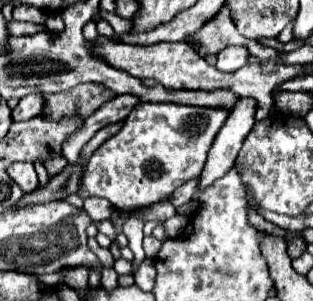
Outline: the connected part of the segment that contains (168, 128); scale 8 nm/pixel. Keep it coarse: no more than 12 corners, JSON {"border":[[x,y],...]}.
{"border":[[136,104],[78,196],[128,213],[202,172],[226,110]]}

